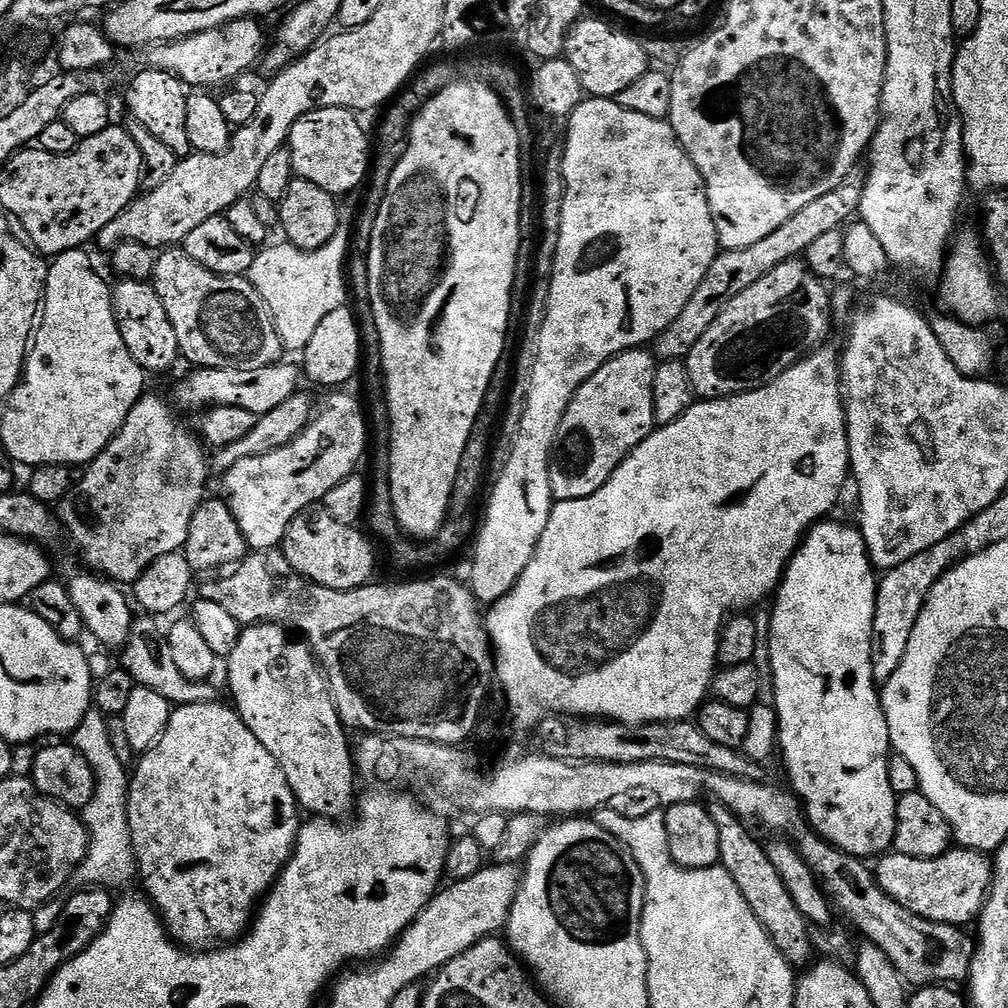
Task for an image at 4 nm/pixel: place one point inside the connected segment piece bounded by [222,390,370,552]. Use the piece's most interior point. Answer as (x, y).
(265, 493)

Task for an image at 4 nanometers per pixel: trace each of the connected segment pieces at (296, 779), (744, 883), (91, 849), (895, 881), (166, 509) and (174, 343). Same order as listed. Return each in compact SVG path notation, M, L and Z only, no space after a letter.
M253 624L241 631L238 646L234 646L232 653L226 657L231 703L242 722L246 722L250 734L254 734L254 738L258 738L258 742L262 742L262 746L266 746L280 764L286 774L286 782L290 782L290 790L296 795L297 805L305 813L308 811L307 815L312 818L344 818L353 807L352 791L356 788L355 780L358 780L354 748L351 743L348 745L349 733L340 721L332 693L326 690L326 676L321 665L316 663L307 643L300 641L299 644L291 638L296 639L278 624Z
M712 802L707 805L707 810L714 826L718 826L719 867L724 868L726 874L730 874L730 878L734 878L734 886L742 890L742 898L746 898L750 910L754 910L758 922L762 922L766 934L772 939L774 946L778 946L778 950L788 959L789 964L807 965L814 956L808 933L808 919L801 914L798 906L794 906L786 885L783 884L782 878L778 878L778 870L774 870L770 858L766 858L763 843L752 837L753 829L740 817L735 816L726 805Z
M89 710L86 718L82 718L75 732L71 733L70 742L80 751L82 758L90 762L90 770L94 770L96 779L92 801L82 809L82 819L88 831L88 849L86 858L76 870L75 883L109 890L124 888L138 876L138 861L128 821L129 769L118 762L118 754L114 754L110 746L108 717L102 712Z
M959 846L953 847L938 858L910 858L906 854L892 850L875 861L874 875L884 893L894 898L898 906L906 906L910 914L918 914L930 922L939 924L968 926L971 920L973 923L979 917L980 911L988 901L988 893L992 890L994 864L985 853L973 852L971 848Z
M145 394L134 410L130 410L126 422L106 450L83 469L70 494L58 505L58 520L93 573L121 586L132 586L154 561L162 558L162 554L183 549L190 534L190 518L194 518L194 510L206 499L204 487L210 477L205 445L193 436L180 425L179 418L162 397Z
M121 279L119 283L112 288L112 309L118 330L122 334L122 342L126 342L130 358L134 358L134 362L138 362L145 373L162 372L175 360L181 359L178 334L174 334L174 325L166 315L166 306L162 306L162 298L158 298L151 283L125 279Z

